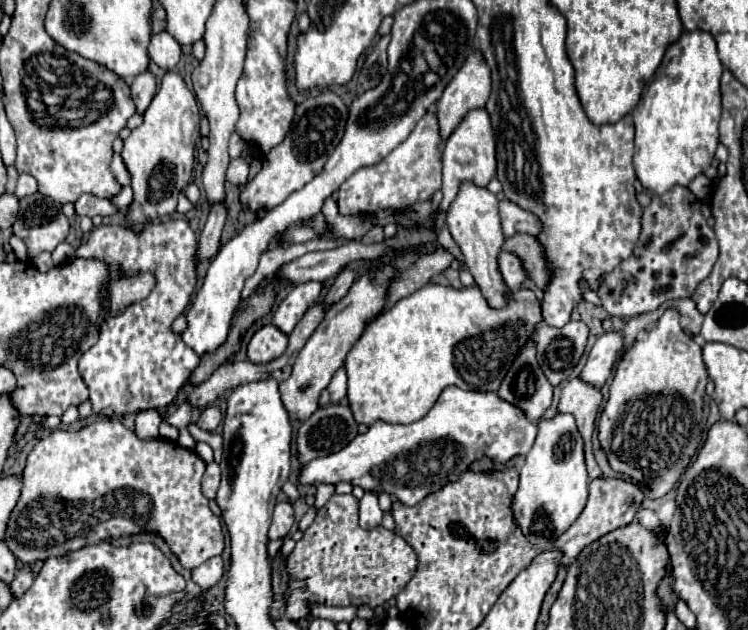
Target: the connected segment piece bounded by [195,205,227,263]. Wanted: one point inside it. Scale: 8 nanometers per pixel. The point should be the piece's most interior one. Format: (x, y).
(209, 241)

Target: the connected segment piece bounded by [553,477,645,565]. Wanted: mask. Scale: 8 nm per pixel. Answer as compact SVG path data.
M597 477L597 479L593 479L589 483L589 499L587 499L587 505L585 505L583 513L553 543L555 549L563 551L563 563L567 565L569 561L573 561L583 551L583 547L597 541L599 537L603 537L603 535L619 529L619 527L629 525L635 519L635 513L639 511L643 499L645 499L643 491L633 481L623 481L623 479L615 479L615 477Z

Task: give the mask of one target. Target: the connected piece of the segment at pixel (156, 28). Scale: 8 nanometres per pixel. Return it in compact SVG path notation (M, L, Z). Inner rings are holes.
M157 7L151 15L151 27L153 27L153 33L159 33L165 29L165 11L163 7Z

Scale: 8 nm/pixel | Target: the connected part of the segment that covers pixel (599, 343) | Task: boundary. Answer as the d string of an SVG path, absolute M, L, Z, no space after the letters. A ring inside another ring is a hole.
M605 333L597 337L579 379L591 387L603 387L621 351L623 351L623 337L619 333Z

